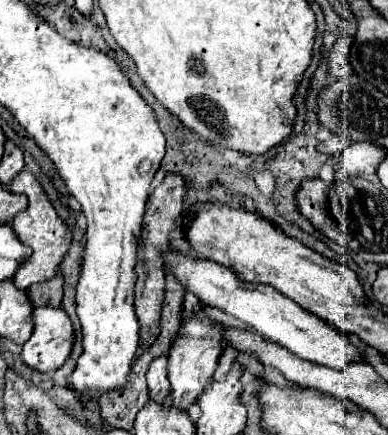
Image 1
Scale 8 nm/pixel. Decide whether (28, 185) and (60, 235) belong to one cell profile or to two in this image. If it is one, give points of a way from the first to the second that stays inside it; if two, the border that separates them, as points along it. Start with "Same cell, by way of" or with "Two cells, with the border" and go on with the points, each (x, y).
Same cell, by way of (60, 233)

